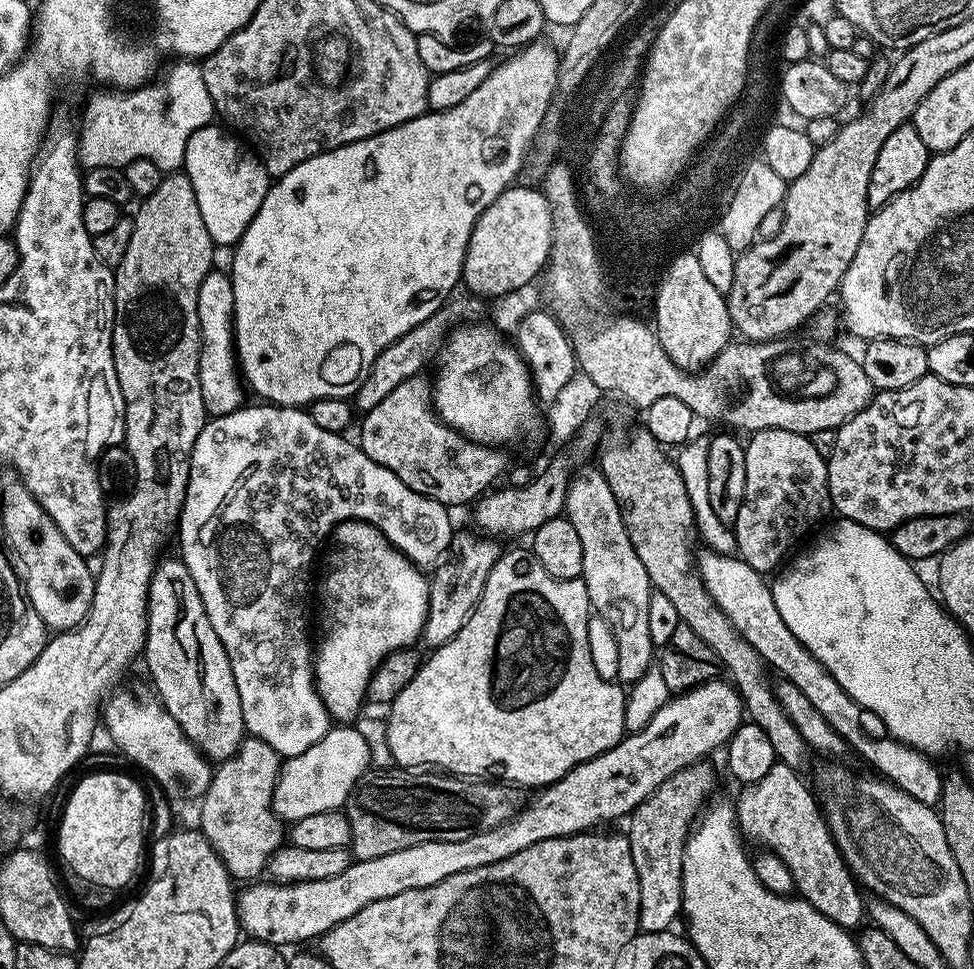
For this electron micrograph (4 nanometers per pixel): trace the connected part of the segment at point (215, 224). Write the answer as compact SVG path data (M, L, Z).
M213 122L190 134L182 170L194 186L194 198L198 198L198 210L202 210L213 245L239 244L270 190L270 177L259 155L239 135Z

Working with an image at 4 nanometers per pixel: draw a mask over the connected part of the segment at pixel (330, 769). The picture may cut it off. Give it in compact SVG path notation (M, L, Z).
M332 726L326 735L310 750L302 750L302 754L289 756L280 765L280 776L277 778L276 789L273 792L272 810L285 821L301 820L309 814L322 814L322 810L340 810L347 805L352 787L369 771L372 759L366 746L366 738L358 734L355 726Z

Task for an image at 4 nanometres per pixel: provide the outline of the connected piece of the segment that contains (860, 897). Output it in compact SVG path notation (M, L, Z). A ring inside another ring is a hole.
M777 762L770 766L766 778L743 785L740 797L734 800L736 827L745 841L760 844L756 846L774 853L789 867L795 891L814 910L826 914L839 928L859 929L866 920L865 893L849 871L828 829L821 805L804 785L804 779L790 766Z

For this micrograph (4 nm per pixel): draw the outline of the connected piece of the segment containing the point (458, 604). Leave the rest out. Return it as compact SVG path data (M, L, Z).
M457 531L453 535L450 546L444 551L444 558L436 565L430 576L430 606L424 623L423 643L429 644L429 649L441 648L450 642L462 630L470 614L480 601L482 590L486 586L486 578L490 578L490 570L494 570L494 562L502 555L497 541L479 531Z

